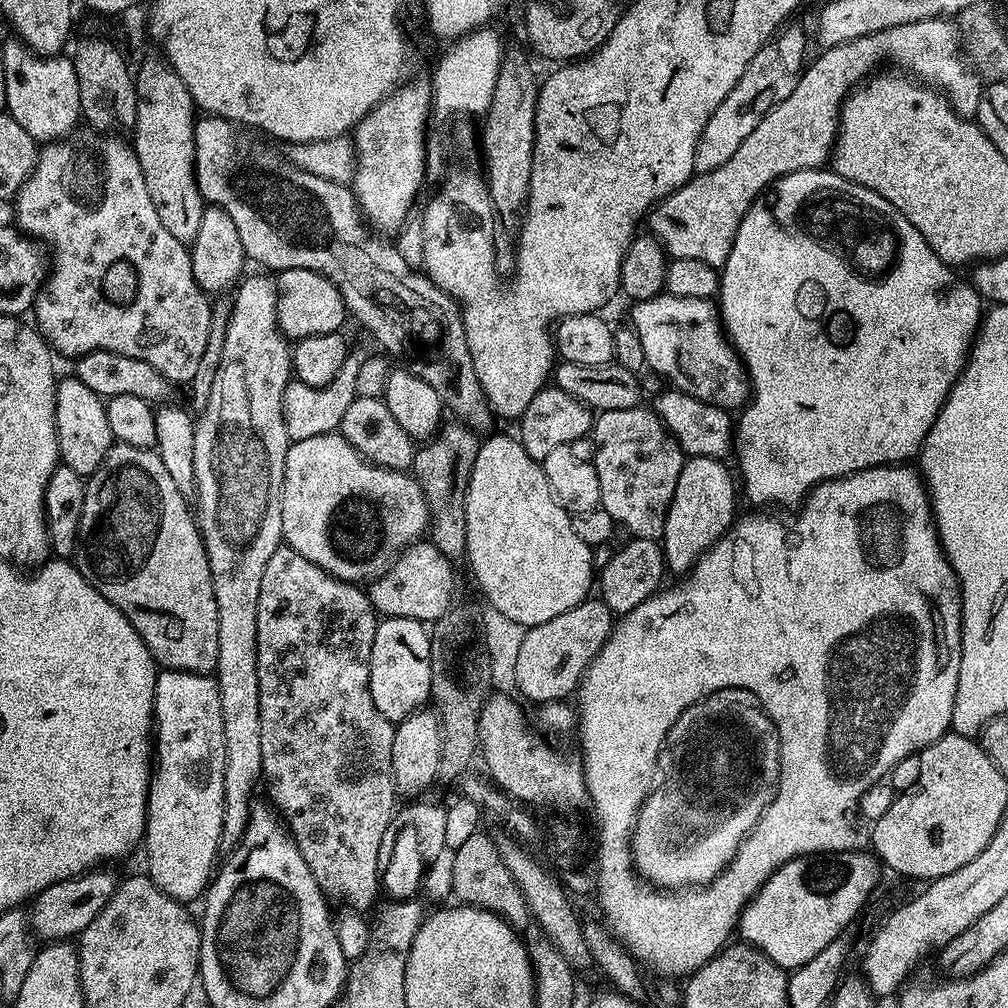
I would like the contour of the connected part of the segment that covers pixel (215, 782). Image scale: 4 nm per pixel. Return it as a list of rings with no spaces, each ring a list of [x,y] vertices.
[[[164,670],[156,678],[156,711],[154,713],[154,771],[148,785],[148,820],[144,823],[142,848],[148,851],[146,874],[170,898],[181,902],[199,901],[208,891],[209,883],[218,864],[216,851],[221,851],[222,820],[224,818],[224,783],[226,782],[226,734],[222,730],[222,698],[220,689],[211,675],[202,672],[173,672]]]

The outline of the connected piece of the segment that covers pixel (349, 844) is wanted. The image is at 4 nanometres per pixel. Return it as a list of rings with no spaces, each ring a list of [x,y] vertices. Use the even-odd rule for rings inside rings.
[[[281,546],[274,550],[274,554],[270,554],[270,562],[266,562],[266,571],[262,573],[262,590],[258,594],[256,631],[256,669],[262,718],[262,780],[265,785],[268,783],[267,799],[271,807],[282,817],[302,858],[306,858],[306,866],[310,866],[310,874],[314,874],[325,897],[333,901],[348,900],[347,907],[352,910],[365,910],[364,908],[370,907],[372,903],[377,903],[376,892],[378,894],[381,891],[382,871],[378,862],[378,848],[382,834],[394,822],[394,813],[398,808],[398,793],[392,777],[394,724],[382,714],[378,714],[378,706],[374,706],[374,698],[370,698],[370,650],[374,646],[377,623],[377,610],[363,587],[334,578],[326,570],[314,566],[310,558],[302,558],[302,554],[298,554],[298,550],[293,548]]]

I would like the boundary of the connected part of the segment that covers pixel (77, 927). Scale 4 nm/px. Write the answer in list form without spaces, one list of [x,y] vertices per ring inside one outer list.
[[[104,870],[81,872],[78,876],[71,876],[62,882],[51,884],[49,888],[42,890],[40,895],[35,897],[35,900],[30,906],[30,923],[33,933],[35,933],[41,941],[71,941],[73,938],[79,937],[80,933],[86,930],[86,926],[90,926],[90,922],[94,922],[94,918],[98,918],[102,906],[106,906],[106,902],[110,902],[110,898],[116,893],[116,885],[118,883],[118,876],[115,876],[114,873],[100,871]]]

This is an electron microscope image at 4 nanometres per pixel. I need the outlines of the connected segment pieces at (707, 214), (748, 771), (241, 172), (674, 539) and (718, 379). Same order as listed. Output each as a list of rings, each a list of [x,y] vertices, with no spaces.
[[[935,16],[824,48],[821,56],[800,73],[794,94],[775,104],[764,115],[762,122],[754,126],[750,138],[734,150],[730,162],[693,175],[687,184],[647,213],[647,231],[672,260],[694,258],[706,262],[711,268],[723,269],[734,246],[738,226],[745,222],[756,197],[781,176],[807,168],[823,169],[829,163],[844,97],[877,71],[879,60],[893,60],[896,63],[893,65],[907,70],[913,77],[931,82],[946,93],[959,116],[975,117],[982,77],[969,61],[969,65],[964,61],[960,40],[961,29],[951,19]]]
[[[718,690],[690,706],[674,722],[660,750],[659,767],[668,768],[668,777],[653,787],[636,814],[630,841],[632,863],[649,885],[660,890],[703,886],[734,859],[738,846],[776,794],[776,783],[780,781],[776,727],[750,690]]]
[[[205,115],[200,119],[195,121],[195,128],[193,130],[194,150],[196,151],[196,185],[202,194],[205,205],[221,208],[226,214],[230,214],[230,219],[233,220],[234,227],[238,230],[238,238],[242,238],[245,257],[251,263],[253,260],[254,263],[261,264],[264,268],[276,268],[275,271],[277,273],[285,272],[291,268],[297,268],[298,270],[314,270],[318,274],[322,274],[342,294],[342,302],[344,303],[347,315],[351,319],[353,316],[385,348],[383,351],[389,357],[397,356],[400,359],[399,363],[407,368],[409,372],[413,372],[415,376],[422,378],[422,382],[426,382],[429,386],[434,386],[434,390],[438,390],[440,400],[443,402],[445,409],[449,413],[453,412],[456,415],[453,417],[459,423],[465,424],[466,427],[471,428],[477,434],[491,433],[493,431],[492,420],[494,421],[494,409],[488,403],[486,394],[478,382],[478,374],[474,374],[474,362],[470,358],[470,346],[466,346],[464,314],[460,305],[451,296],[445,294],[423,271],[406,266],[405,261],[398,254],[396,245],[391,239],[377,234],[373,229],[368,227],[364,217],[360,215],[360,208],[356,204],[356,196],[353,195],[351,187],[339,184],[338,182],[330,182],[326,178],[318,178],[315,174],[306,174],[302,170],[292,167],[292,163],[287,158],[282,158],[281,153],[279,156],[274,149],[267,148],[266,145],[259,144],[256,140],[251,140],[247,136],[249,133],[243,127],[233,124],[231,120],[223,120],[220,116],[209,115]]]
[[[690,456],[685,459],[682,474],[678,474],[678,486],[674,486],[674,498],[666,514],[662,537],[664,563],[669,573],[691,572],[696,559],[713,548],[737,519],[738,484],[734,479],[733,469],[728,469],[726,465],[724,460],[705,456]]]
[[[661,294],[649,300],[638,300],[631,305],[632,321],[630,327],[636,332],[645,355],[645,365],[653,368],[664,380],[669,380],[673,389],[690,394],[702,402],[710,402],[719,408],[729,410],[743,409],[750,400],[748,373],[743,360],[728,339],[722,317],[712,300],[702,298],[678,298]]]

